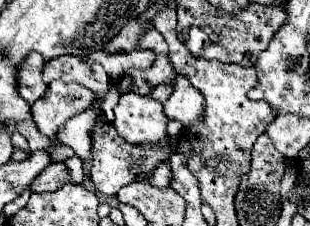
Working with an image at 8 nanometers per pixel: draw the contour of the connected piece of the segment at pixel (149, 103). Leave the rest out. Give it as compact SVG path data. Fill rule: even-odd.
M124 93L114 115L114 127L128 143L158 143L168 137L163 105L148 95Z

